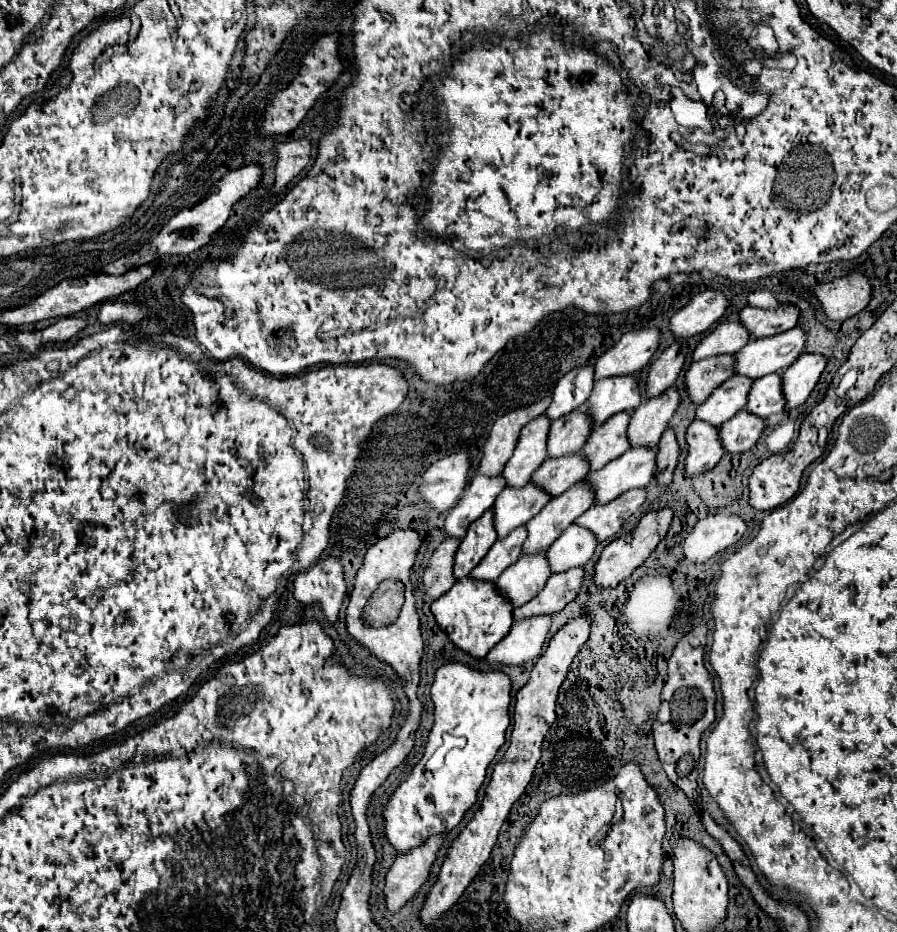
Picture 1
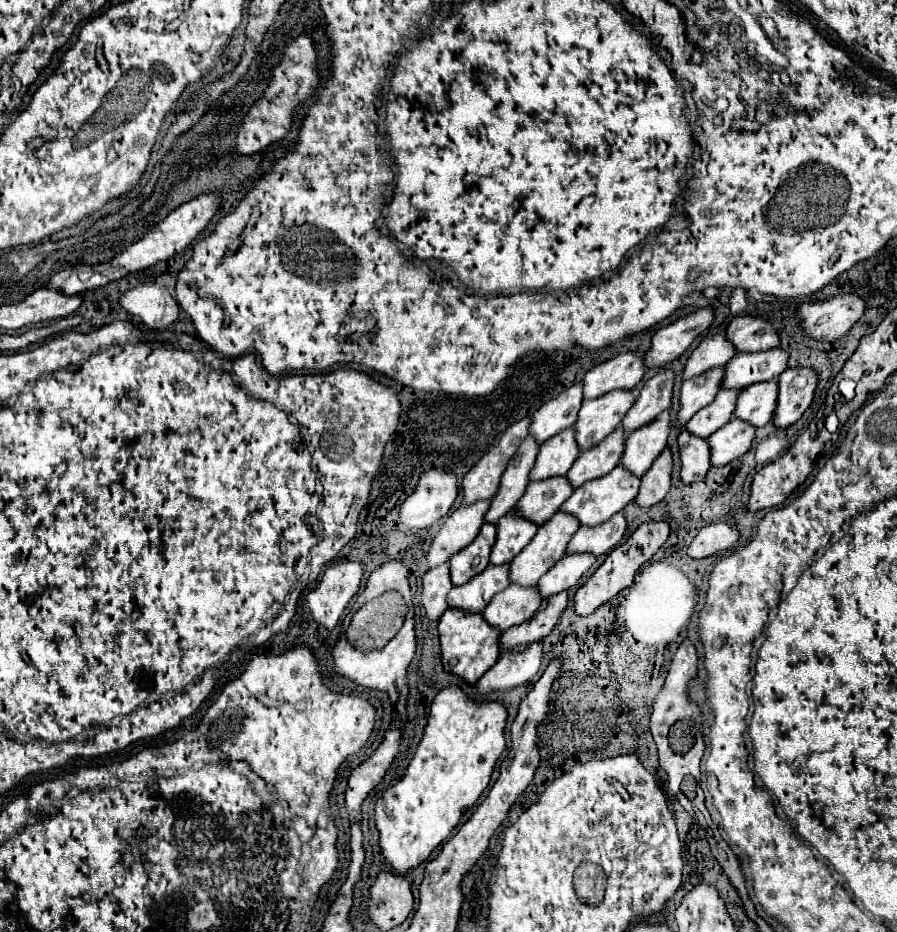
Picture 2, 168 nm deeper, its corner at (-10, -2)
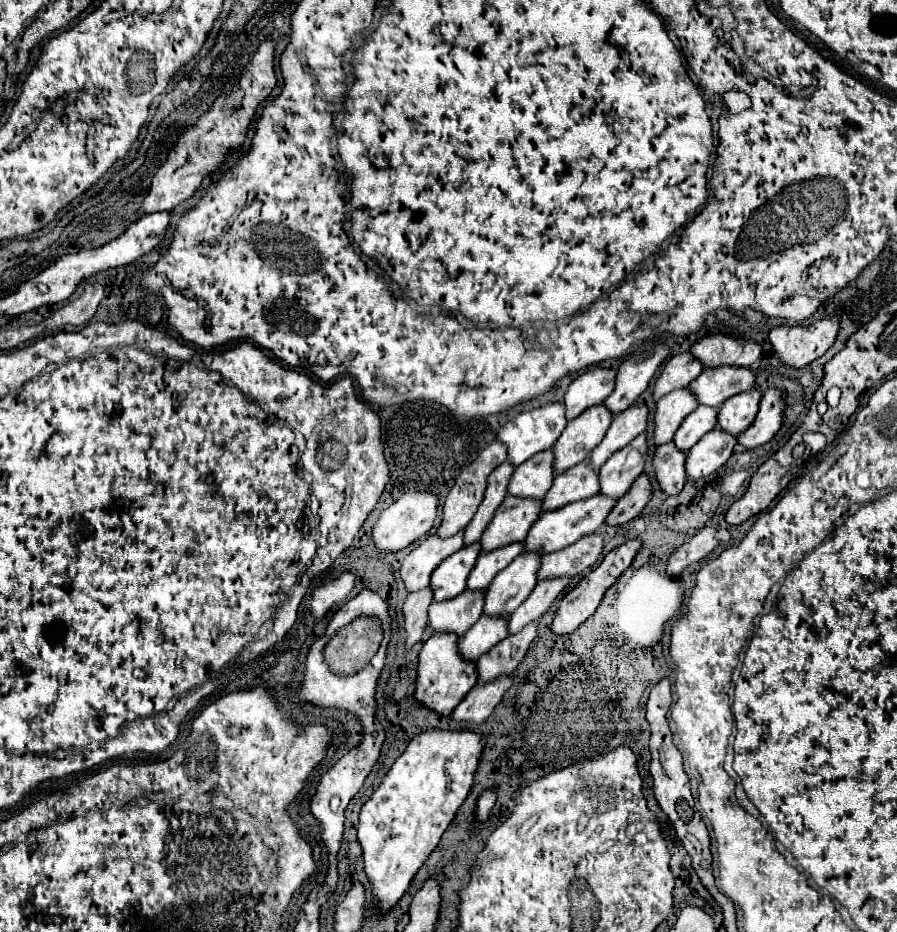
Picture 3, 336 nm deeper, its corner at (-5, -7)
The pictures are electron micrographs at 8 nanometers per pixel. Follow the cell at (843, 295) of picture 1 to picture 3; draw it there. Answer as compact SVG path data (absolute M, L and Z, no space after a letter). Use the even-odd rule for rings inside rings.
M827 317L811 325L779 325L769 333L769 341L785 365L805 367L835 343L837 333L839 319Z

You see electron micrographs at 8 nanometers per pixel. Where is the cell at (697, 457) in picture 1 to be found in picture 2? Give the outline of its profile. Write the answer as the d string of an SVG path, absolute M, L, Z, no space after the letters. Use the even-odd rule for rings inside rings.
M680 430L678 434L680 446L680 480L684 484L694 484L704 480L710 470L710 448L704 438L694 438L690 432Z

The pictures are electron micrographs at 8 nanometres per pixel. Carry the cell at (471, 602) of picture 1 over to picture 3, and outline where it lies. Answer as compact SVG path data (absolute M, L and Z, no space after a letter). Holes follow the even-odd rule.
M433 633L423 643L423 649L419 653L415 697L425 707L441 715L451 715L453 709L463 701L463 697L477 685L477 667L473 661L461 657L457 643L459 637L453 637L453 633Z

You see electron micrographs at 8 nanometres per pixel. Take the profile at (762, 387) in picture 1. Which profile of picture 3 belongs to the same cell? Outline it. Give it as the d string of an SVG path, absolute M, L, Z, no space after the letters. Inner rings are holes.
M757 389L729 397L719 407L717 425L731 435L743 433L745 429L749 429L749 425L753 425L753 417L757 415L759 401L761 401L761 391Z

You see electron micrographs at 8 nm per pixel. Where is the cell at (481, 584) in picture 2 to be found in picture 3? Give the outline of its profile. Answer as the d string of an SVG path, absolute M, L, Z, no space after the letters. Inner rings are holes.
M467 589L449 601L431 603L429 623L435 631L453 631L457 635L463 635L481 617L483 601L485 591L469 593Z

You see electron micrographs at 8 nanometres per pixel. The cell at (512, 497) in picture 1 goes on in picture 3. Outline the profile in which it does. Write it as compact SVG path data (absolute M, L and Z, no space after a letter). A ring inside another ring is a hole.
M515 541L503 547L497 547L493 551L481 553L477 557L477 565L473 567L469 579L467 579L467 589L487 589L493 577L505 569L519 553L523 553L523 541Z

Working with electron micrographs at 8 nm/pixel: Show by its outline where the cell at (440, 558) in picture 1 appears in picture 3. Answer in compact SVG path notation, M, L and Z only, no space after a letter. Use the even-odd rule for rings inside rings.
M429 587L409 593L403 605L403 615L405 615L405 629L407 629L407 649L411 649L417 641L421 641L421 635L429 623L427 609L433 603L433 593Z

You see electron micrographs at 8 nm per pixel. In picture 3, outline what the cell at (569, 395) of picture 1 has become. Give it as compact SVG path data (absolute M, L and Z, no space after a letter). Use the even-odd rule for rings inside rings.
M549 403L545 407L519 413L513 421L507 421L499 429L497 439L507 445L507 449L509 449L507 451L507 459L513 465L521 465L523 461L527 461L535 453L545 451L545 449L551 449L553 447L553 441L557 441L557 437L563 433L565 425L567 425L567 419L565 419L565 403Z

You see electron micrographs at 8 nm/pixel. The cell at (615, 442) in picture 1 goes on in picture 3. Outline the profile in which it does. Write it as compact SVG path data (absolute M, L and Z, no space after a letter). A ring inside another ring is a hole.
M589 459L565 473L555 475L553 487L547 491L543 499L543 511L559 509L567 503L587 499L599 491L597 469L589 469Z

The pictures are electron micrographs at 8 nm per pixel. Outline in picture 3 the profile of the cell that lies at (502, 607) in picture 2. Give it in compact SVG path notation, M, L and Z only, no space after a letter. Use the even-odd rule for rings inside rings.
M483 613L479 621L469 629L469 633L461 637L459 653L469 661L477 661L485 651L489 651L493 645L497 645L509 635L507 621L509 617L501 619L501 617L489 617Z

